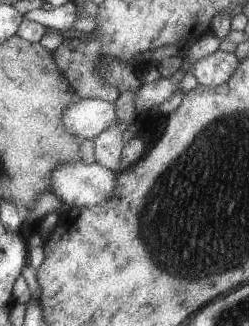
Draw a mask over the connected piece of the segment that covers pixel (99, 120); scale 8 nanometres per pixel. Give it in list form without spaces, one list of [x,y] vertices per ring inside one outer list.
[[[73,95],[73,102],[62,112],[63,127],[73,136],[93,140],[110,124],[117,122],[115,104],[100,98]]]

